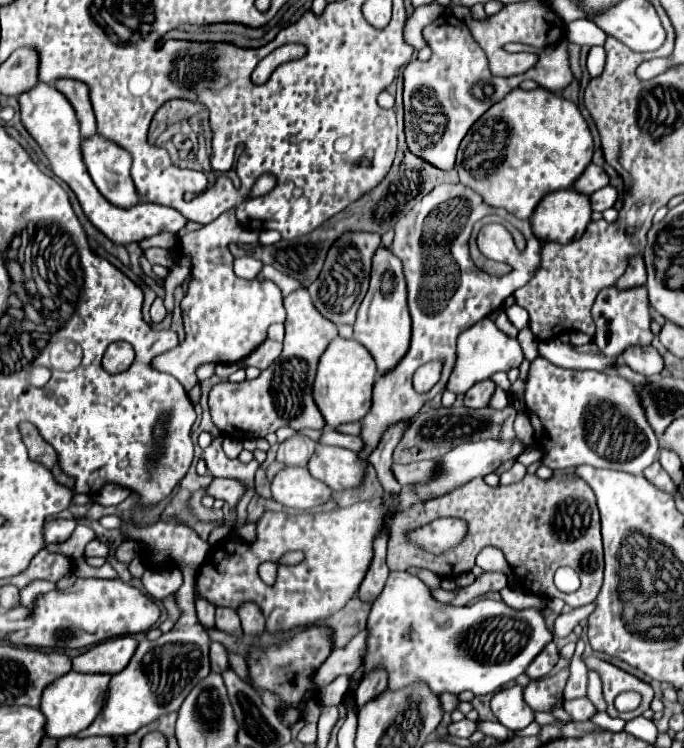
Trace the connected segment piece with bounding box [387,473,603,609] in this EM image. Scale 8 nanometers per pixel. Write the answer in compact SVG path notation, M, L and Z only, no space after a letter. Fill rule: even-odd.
M555 473L549 481L537 479L537 475L525 475L523 481L507 487L489 487L483 477L477 477L435 501L415 505L407 517L397 517L391 527L387 567L391 571L419 567L429 569L443 579L457 579L473 569L475 557L485 545L499 547L513 573L519 577L519 585L541 599L559 597L575 609L593 603L603 585L603 545L597 503L591 487L583 479L575 477L575 473ZM439 517L463 517L469 523L467 541L463 541L459 549L453 549L443 557L431 557L431 553L419 553L419 549L403 541L403 525L425 525ZM561 565L569 565L577 571L581 587L575 593L561 593L553 585L553 573ZM519 567L527 573L519 573Z

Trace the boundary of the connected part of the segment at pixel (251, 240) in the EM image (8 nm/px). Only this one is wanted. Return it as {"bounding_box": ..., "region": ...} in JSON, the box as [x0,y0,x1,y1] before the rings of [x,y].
{"bounding_box":[151,211,285,391],"region":[[[233,211],[219,215],[209,225],[203,225],[199,231],[179,239],[181,251],[193,261],[191,283],[185,299],[181,301],[185,341],[179,347],[155,357],[151,367],[173,375],[185,391],[197,383],[197,365],[239,363],[265,341],[267,327],[271,323],[285,321],[283,297],[277,285],[271,281],[247,281],[233,273],[233,255],[229,253],[229,243],[256,245],[258,239],[259,232],[241,227]]]}

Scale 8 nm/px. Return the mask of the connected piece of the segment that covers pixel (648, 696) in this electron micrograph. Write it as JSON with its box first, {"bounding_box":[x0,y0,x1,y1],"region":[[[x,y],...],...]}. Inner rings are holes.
{"bounding_box":[585,657,653,721],"region":[[[587,657],[587,659],[585,659],[585,665],[587,665],[589,669],[595,669],[595,671],[601,675],[603,695],[606,703],[607,701],[613,703],[615,697],[617,697],[619,693],[623,693],[623,691],[639,691],[639,693],[641,693],[643,703],[641,703],[635,711],[631,711],[631,713],[619,713],[615,707],[609,709],[609,705],[607,705],[607,713],[611,717],[621,717],[621,719],[625,719],[625,721],[631,721],[631,719],[643,715],[643,711],[649,709],[649,703],[651,703],[651,699],[653,699],[653,689],[651,689],[649,683],[645,683],[645,681],[637,679],[635,675],[631,675],[631,673],[627,673],[627,671],[623,671],[623,669],[611,665],[611,663],[607,663],[607,661],[603,661],[603,659],[597,659],[597,657]]]}

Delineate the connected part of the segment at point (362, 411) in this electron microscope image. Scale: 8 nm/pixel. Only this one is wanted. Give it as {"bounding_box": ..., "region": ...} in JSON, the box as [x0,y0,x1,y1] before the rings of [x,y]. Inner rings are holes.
{"bounding_box":[313,337,377,429],"region":[[[335,337],[329,343],[325,353],[321,355],[315,385],[313,385],[315,403],[319,403],[319,411],[323,413],[327,427],[337,429],[343,423],[361,421],[367,415],[367,411],[371,409],[371,389],[375,377],[377,377],[375,359],[355,339]]]}

